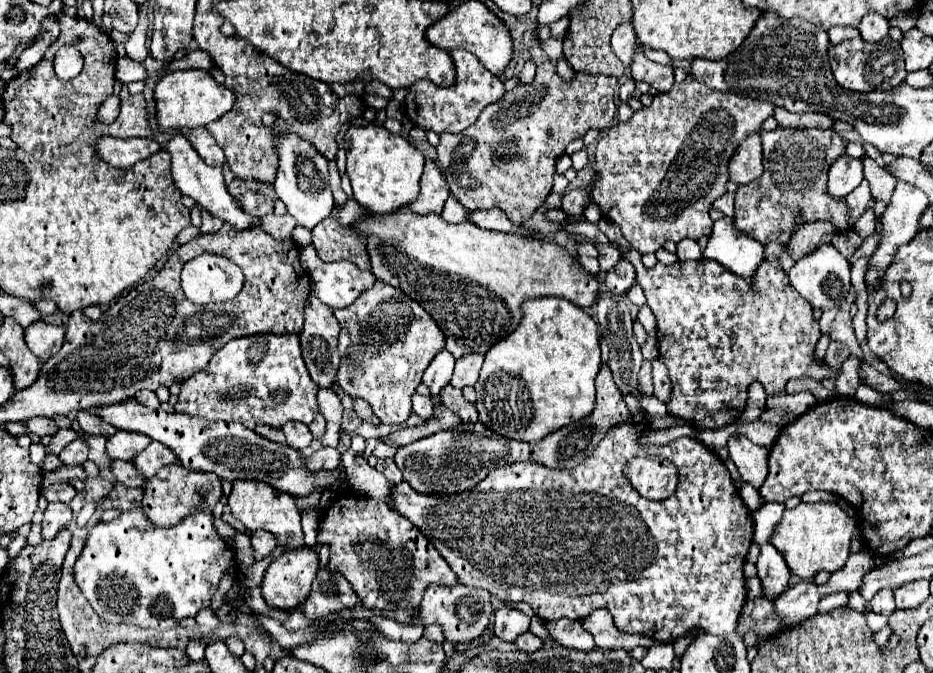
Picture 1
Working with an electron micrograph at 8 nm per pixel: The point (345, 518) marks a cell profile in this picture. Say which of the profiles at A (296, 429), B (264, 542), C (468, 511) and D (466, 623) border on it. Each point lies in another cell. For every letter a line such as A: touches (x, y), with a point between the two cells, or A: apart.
A: apart
B: apart
C: touches (429, 541)
D: touches (423, 596)

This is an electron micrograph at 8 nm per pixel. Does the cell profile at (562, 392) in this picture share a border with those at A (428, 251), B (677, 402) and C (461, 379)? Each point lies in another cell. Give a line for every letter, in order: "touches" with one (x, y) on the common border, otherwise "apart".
A: touches (522, 314)
B: apart
C: touches (479, 371)

